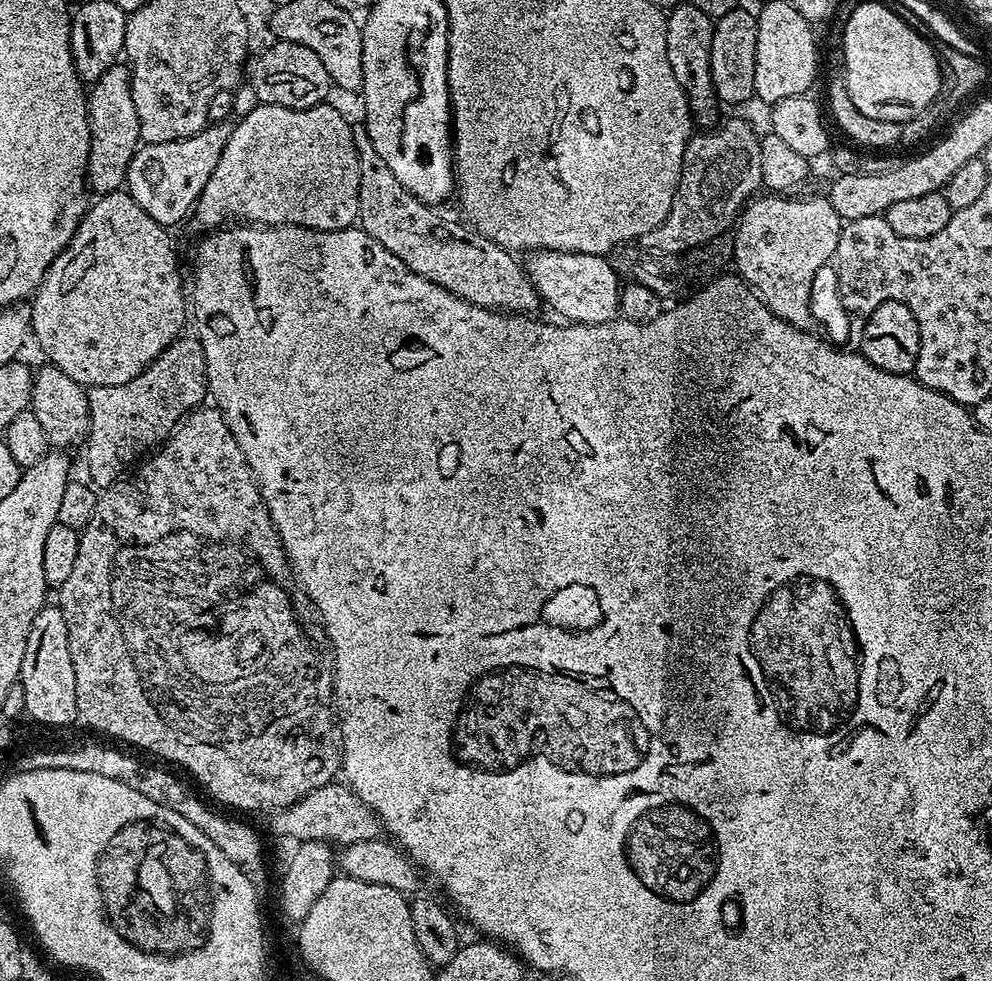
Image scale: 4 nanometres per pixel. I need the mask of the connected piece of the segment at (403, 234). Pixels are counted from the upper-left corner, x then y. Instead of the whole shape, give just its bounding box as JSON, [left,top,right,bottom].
[352,122,541,314]

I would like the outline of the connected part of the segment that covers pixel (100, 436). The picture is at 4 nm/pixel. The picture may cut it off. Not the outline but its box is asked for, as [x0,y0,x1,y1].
[84,335,209,489]

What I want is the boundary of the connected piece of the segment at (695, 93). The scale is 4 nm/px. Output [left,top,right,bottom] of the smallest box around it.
[666,2,722,130]

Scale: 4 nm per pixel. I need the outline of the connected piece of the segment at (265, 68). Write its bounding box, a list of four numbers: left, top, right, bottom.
[250,40,334,108]

